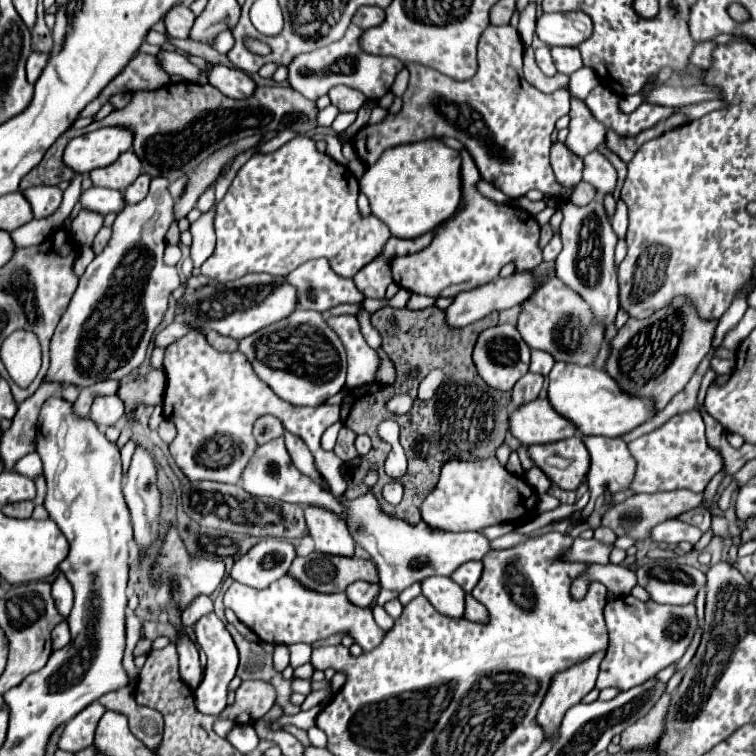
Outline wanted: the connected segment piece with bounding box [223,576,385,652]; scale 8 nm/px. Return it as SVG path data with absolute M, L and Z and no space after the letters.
M283 576L277 582L273 582L265 590L255 590L245 584L233 582L225 596L223 596L225 608L233 610L237 618L251 628L261 642L269 644L295 644L305 642L313 644L317 640L329 638L333 634L349 634L355 638L355 642L365 650L373 650L381 644L385 632L375 624L369 608L359 608L347 602L347 596L341 594L319 594L313 590L303 588L299 582L295 582L291 576Z

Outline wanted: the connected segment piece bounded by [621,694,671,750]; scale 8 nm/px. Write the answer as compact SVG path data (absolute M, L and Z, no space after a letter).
M669 694L661 696L651 712L647 716L639 718L635 724L631 724L623 734L621 734L621 748L623 750L637 750L637 748L649 748L657 744L657 740L663 734L663 724L665 724L665 714L669 708Z

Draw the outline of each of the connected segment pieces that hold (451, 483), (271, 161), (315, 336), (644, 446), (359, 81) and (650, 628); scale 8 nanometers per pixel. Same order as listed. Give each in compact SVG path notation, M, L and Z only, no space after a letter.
M497 458L459 462L451 460L443 466L441 478L435 490L421 504L421 520L435 530L447 532L467 532L481 530L501 522L517 522L535 510L537 494L535 490L519 476L509 474Z
M295 136L273 154L251 156L247 164L237 172L231 188L217 206L217 246L215 252L203 262L201 274L217 282L229 282L257 272L287 276L305 260L323 256L339 276L353 278L363 266L381 256L381 250L391 236L389 228L379 218L373 214L361 216L357 208L357 194L359 180L355 174L347 166L337 164L327 154L317 152L315 142L309 136Z
M295 310L291 316L261 328L239 342L255 374L285 402L295 406L317 406L335 396L345 384L347 354L339 336L315 310Z
M699 410L675 414L661 428L629 442L629 450L637 460L637 474L631 484L633 492L655 492L655 490L677 490L677 488L703 492L709 480L723 466L719 452L707 446L705 424Z
M377 6L359 8L359 12L353 16L351 26L347 28L347 32L341 40L337 40L325 48L307 52L307 54L299 54L289 64L289 84L309 100L317 100L319 96L327 94L337 84L345 84L355 90L361 90L369 100L379 100L381 96L385 96L391 90L397 72L403 68L403 62L395 60L391 56L367 54L359 46L359 36L383 20L385 20L383 8L377 8Z
M615 598L603 608L609 648L601 662L597 688L617 686L619 690L629 690L653 678L663 668L675 664L683 658L699 630L695 602L685 606L667 606L657 602L641 602L637 598Z

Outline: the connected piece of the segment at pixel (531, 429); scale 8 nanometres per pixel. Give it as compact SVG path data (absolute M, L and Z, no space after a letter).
M541 398L525 402L511 412L509 432L525 446L557 442L577 434L575 426L559 416L551 404Z

